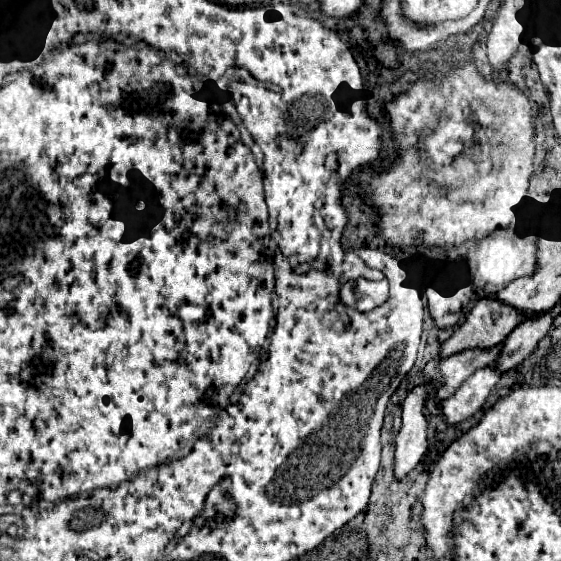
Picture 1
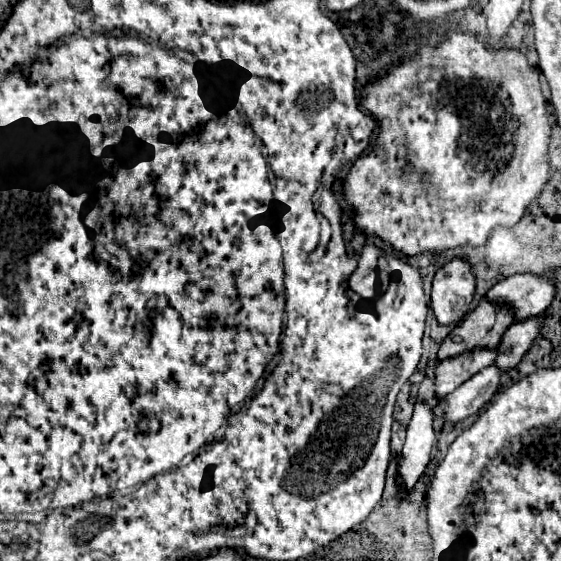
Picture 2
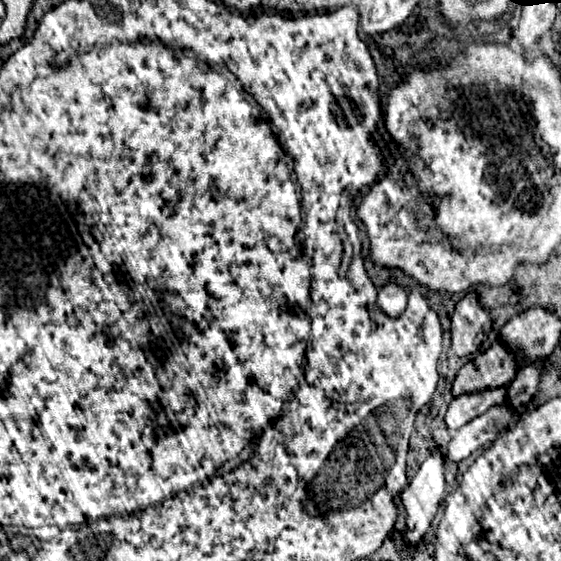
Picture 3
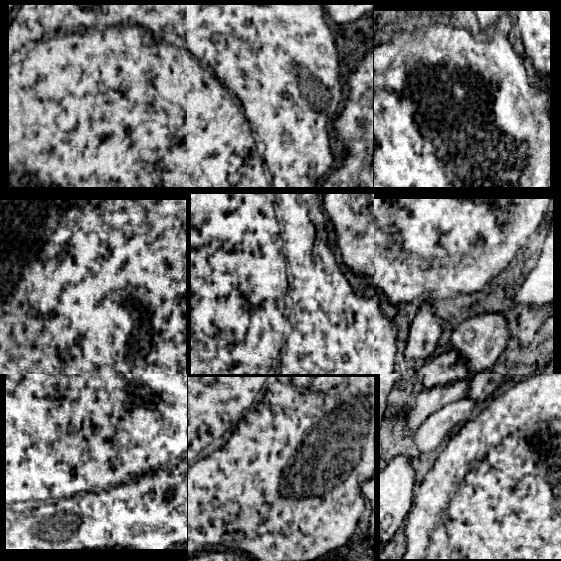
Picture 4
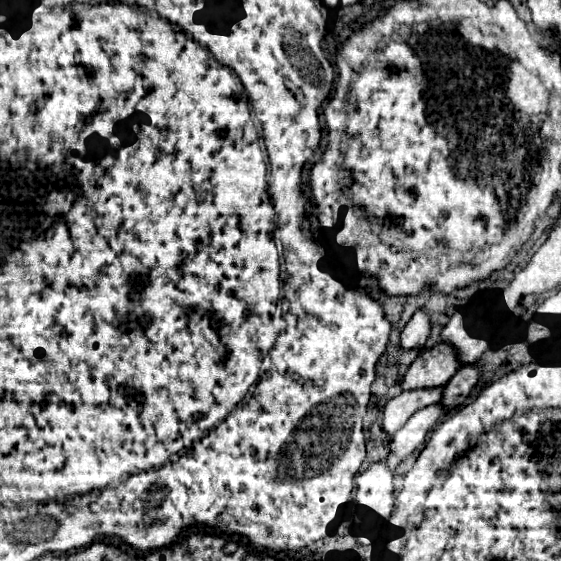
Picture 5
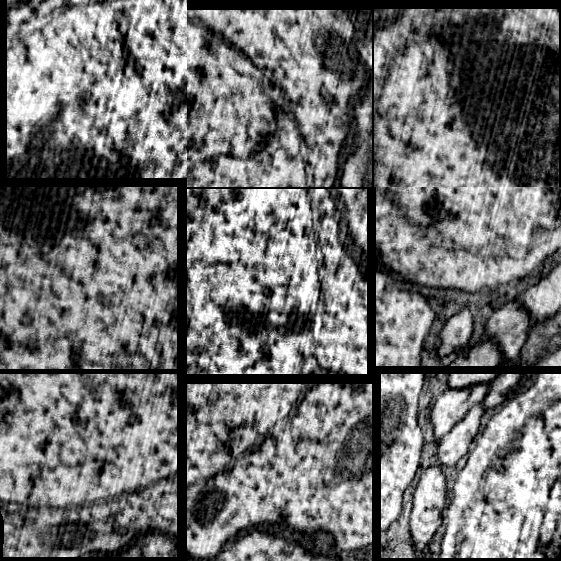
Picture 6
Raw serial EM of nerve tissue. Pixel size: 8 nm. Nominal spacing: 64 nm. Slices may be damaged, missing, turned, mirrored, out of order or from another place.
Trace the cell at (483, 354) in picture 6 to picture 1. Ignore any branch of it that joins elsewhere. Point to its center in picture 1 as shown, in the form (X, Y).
(490, 323)

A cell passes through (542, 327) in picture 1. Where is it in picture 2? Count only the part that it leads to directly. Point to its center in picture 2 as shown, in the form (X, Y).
(518, 337)

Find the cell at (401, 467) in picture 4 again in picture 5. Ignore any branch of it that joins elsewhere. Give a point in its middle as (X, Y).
(375, 500)

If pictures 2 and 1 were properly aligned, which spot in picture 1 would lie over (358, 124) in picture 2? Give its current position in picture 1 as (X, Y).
(357, 131)

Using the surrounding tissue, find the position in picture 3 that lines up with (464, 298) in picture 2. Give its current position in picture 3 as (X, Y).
(487, 325)

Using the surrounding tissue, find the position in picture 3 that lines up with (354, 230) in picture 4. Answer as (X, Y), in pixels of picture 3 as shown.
(381, 239)

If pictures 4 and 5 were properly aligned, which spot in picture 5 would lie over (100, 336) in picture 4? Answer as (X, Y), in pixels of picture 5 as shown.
(94, 310)

